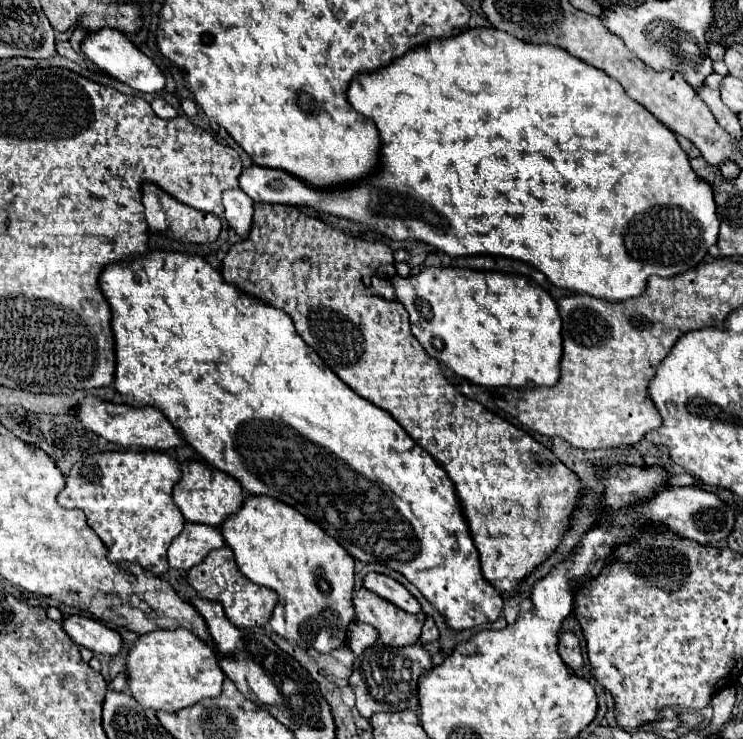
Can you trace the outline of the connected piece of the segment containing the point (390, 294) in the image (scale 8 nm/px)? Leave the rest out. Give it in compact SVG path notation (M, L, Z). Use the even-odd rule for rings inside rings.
M373 276L371 286L375 289L375 293L377 293L377 295L381 295L381 297L385 297L385 299L395 299L395 291L393 291L393 287L391 287L391 283L389 283L387 279Z

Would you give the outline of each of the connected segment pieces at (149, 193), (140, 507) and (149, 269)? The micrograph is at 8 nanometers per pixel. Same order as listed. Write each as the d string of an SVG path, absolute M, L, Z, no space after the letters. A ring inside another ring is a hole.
M143 183L143 205L151 231L171 231L175 239L183 239L189 243L211 243L219 237L221 221L217 215L197 211L177 199L171 199L169 193L165 193L161 187L155 187L153 183Z
M125 450L99 452L87 461L75 463L67 475L65 489L57 495L61 507L81 509L89 521L89 527L109 549L109 559L137 561L145 571L153 575L167 573L167 549L171 541L183 531L183 515L171 501L171 489L181 479L181 467L177 459L154 450Z
M153 249L129 261L107 265L99 275L99 287L111 307L111 329L113 329L115 357L117 357L115 389L121 393L125 405L133 405L133 407L151 405L151 407L161 409L165 417L171 421L171 425L181 431L185 441L207 463L235 477L247 493L269 495L269 497L275 497L291 505L293 509L303 513L307 519L315 521L327 535L337 539L355 559L363 563L381 563L381 565L387 565L403 573L437 607L437 611L445 617L451 629L455 631L471 629L471 627L493 623L499 619L503 611L503 599L499 591L493 589L491 583L481 573L479 553L473 545L469 527L465 523L461 505L457 503L457 495L455 495L453 483L449 481L447 473L441 467L437 467L437 463L429 457L429 453L423 451L387 411L375 407L367 399L353 393L337 377L319 359L319 355L313 349L309 349L309 345L305 345L305 341L297 335L293 321L289 319L289 315L285 315L285 311L277 307L269 307L267 303L261 303L261 299L253 295L245 295L245 291L231 287L231 283L225 283L225 279L203 257L187 255L187 253L169 253L169 251L159 251L159 249Z

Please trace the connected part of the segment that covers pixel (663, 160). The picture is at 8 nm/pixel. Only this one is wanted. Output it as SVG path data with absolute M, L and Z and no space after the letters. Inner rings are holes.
M493 27L467 29L449 39L431 39L425 47L417 51L407 51L401 59L389 63L381 71L355 75L347 89L349 105L375 123L381 139L379 165L367 177L361 177L349 185L337 185L333 189L317 189L297 175L291 175L283 169L269 169L251 165L241 177L241 189L259 203L283 203L295 207L307 207L317 213L329 213L359 225L367 225L373 231L385 235L391 241L423 241L441 249L451 257L465 255L501 255L517 259L539 269L555 287L569 289L573 293L593 295L605 301L625 301L629 297L641 295L645 283L651 275L673 277L685 273L701 263L707 255L707 249L717 241L719 219L715 213L715 201L711 187L697 177L691 169L685 151L679 147L673 131L659 123L643 105L625 95L621 85L611 79L607 73L575 59L561 47L553 45L529 45L517 37L497 31Z

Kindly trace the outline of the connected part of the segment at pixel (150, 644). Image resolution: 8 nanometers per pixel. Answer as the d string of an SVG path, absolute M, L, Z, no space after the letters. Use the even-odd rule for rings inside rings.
M185 629L151 631L141 635L127 655L129 693L149 709L181 711L199 703L201 699L221 695L225 673L221 671L215 651L197 635Z

